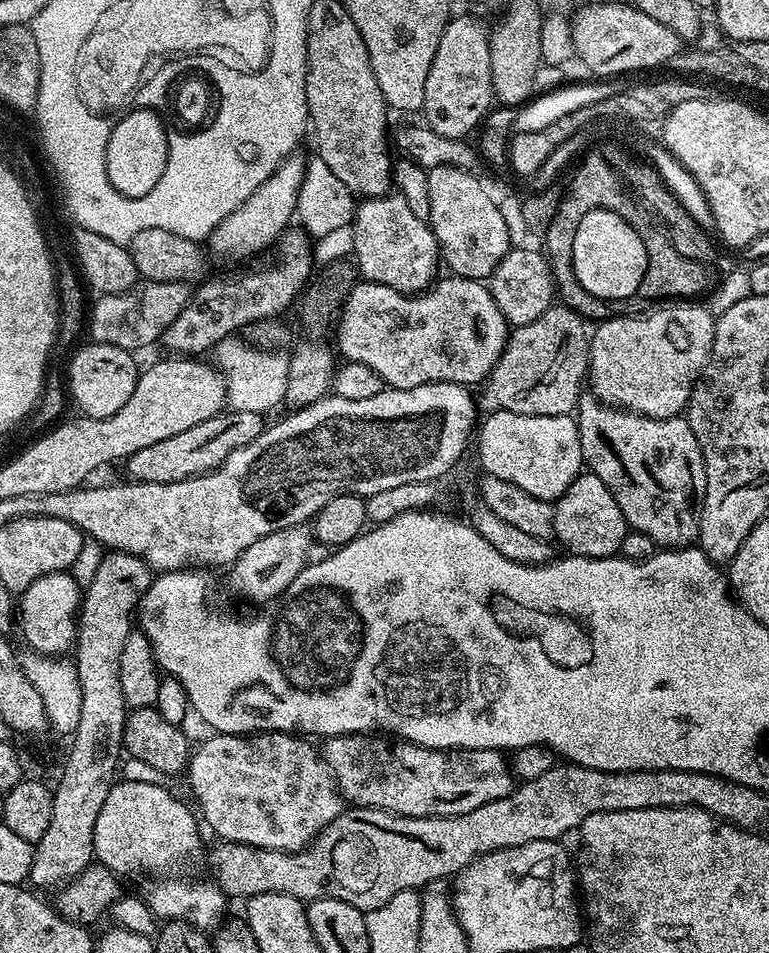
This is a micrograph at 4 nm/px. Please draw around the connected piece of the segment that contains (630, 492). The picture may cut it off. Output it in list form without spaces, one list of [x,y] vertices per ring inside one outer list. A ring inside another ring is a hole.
[[[591,394],[581,395],[574,419],[578,426],[578,438],[582,442],[584,468],[606,482],[629,529],[646,534],[646,538],[664,550],[695,545],[700,538],[700,519],[706,494],[706,466],[698,438],[694,438],[694,430],[690,430],[687,419],[683,415],[665,420],[639,416],[636,412],[625,412],[622,408],[603,404]]]

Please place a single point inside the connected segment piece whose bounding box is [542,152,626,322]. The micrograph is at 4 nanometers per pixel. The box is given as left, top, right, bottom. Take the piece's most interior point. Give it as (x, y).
(595, 184)

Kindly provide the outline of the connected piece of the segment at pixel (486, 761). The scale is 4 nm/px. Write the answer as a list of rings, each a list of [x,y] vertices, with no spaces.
[[[362,732],[346,734],[345,736],[329,736],[323,741],[322,755],[332,776],[336,779],[336,786],[340,789],[341,797],[349,805],[358,808],[381,808],[384,812],[391,812],[397,816],[457,816],[458,814],[470,814],[470,810],[478,810],[486,802],[494,802],[498,798],[508,796],[514,791],[514,777],[509,761],[503,751],[495,748],[486,750],[470,750],[469,748],[427,748],[421,744],[411,744],[409,740],[399,738],[385,738],[380,734],[368,735]]]

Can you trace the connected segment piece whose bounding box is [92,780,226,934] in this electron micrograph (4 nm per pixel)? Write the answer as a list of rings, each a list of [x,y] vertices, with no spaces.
[[[124,780],[121,784],[120,781],[113,783],[110,794],[106,794],[106,800],[102,802],[98,822],[94,822],[92,851],[95,859],[115,872],[117,877],[148,876],[141,882],[139,891],[157,921],[181,920],[208,934],[219,928],[226,919],[226,913],[224,913],[226,897],[224,891],[211,879],[199,880],[198,877],[191,876],[188,872],[180,872],[180,867],[187,860],[196,860],[200,856],[201,825],[193,809],[189,808],[182,801],[175,800],[162,785],[151,784],[148,780]]]

